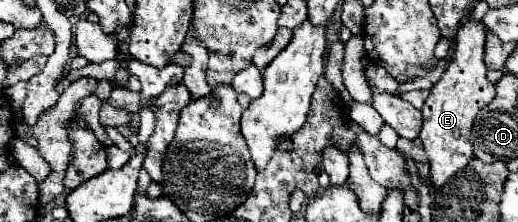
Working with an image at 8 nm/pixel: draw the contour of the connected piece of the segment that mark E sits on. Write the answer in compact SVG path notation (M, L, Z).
M468 17L466 23L458 27L458 35L454 39L454 53L448 59L448 67L440 81L430 89L430 97L424 103L424 125L420 131L420 139L430 159L430 181L434 187L442 187L454 173L458 173L470 163L470 159L474 157L470 143L474 117L478 109L490 103L496 95L494 83L486 77L488 69L484 65L484 37L484 23L472 17Z

